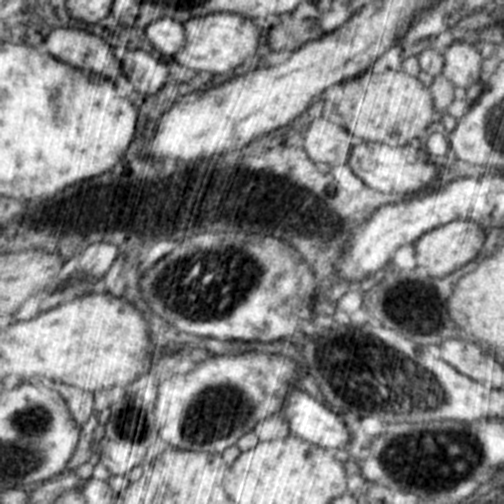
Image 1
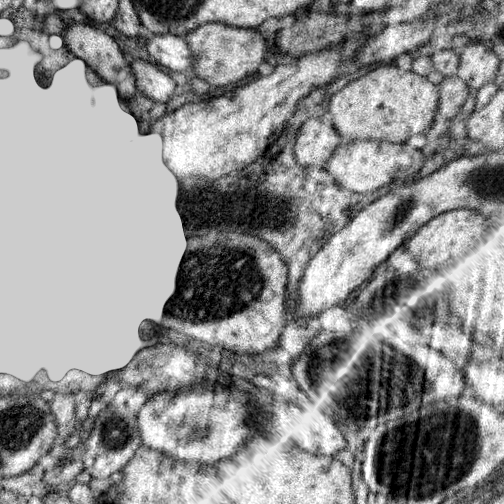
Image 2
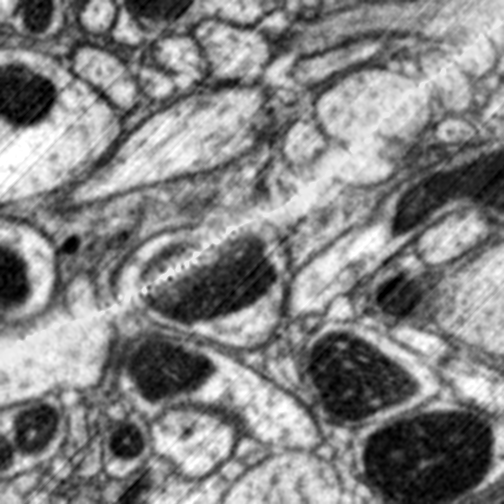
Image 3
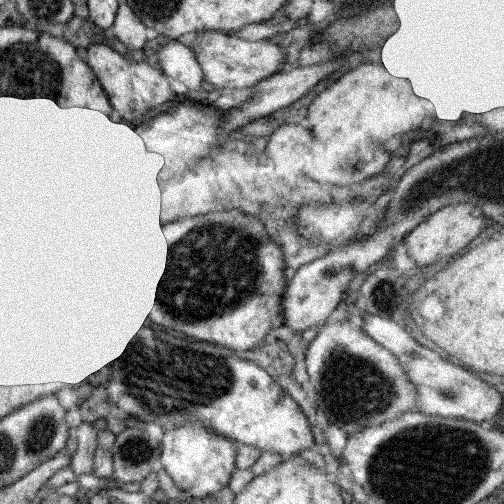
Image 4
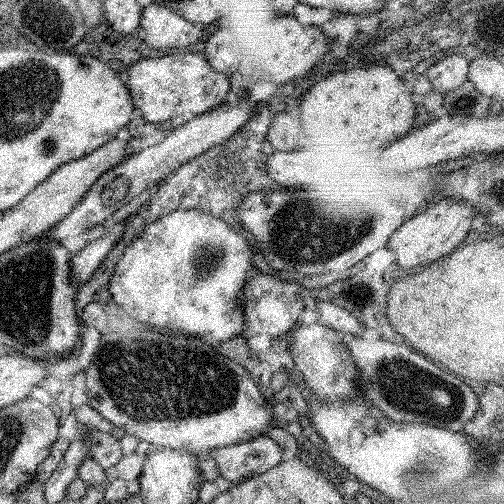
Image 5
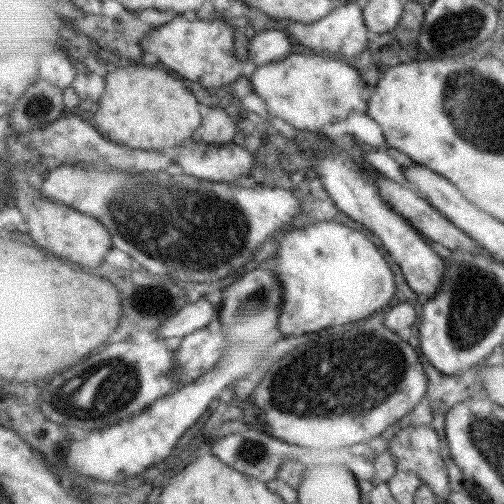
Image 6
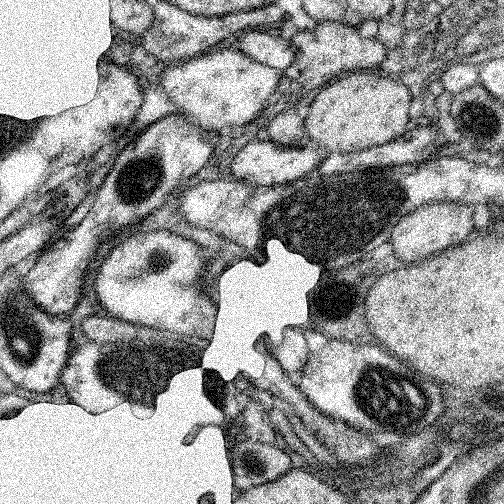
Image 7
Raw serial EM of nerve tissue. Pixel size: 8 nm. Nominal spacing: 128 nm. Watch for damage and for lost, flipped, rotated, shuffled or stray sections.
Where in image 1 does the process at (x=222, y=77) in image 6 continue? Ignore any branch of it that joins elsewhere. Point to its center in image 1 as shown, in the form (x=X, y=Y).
(x=219, y=43)

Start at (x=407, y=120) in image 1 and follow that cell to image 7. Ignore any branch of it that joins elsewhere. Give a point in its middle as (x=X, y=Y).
(x=362, y=111)

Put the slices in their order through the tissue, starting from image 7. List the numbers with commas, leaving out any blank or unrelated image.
7, 6, 5, 4, 3, 2, 1

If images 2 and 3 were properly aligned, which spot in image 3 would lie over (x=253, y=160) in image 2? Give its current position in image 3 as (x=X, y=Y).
(x=246, y=155)

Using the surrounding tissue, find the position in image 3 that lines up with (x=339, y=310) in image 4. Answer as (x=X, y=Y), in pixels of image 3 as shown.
(x=332, y=311)

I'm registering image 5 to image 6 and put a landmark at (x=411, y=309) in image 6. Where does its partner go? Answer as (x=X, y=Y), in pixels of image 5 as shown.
(x=91, y=314)

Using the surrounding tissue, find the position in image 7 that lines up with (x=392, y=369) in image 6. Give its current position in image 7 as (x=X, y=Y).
(x=103, y=371)

